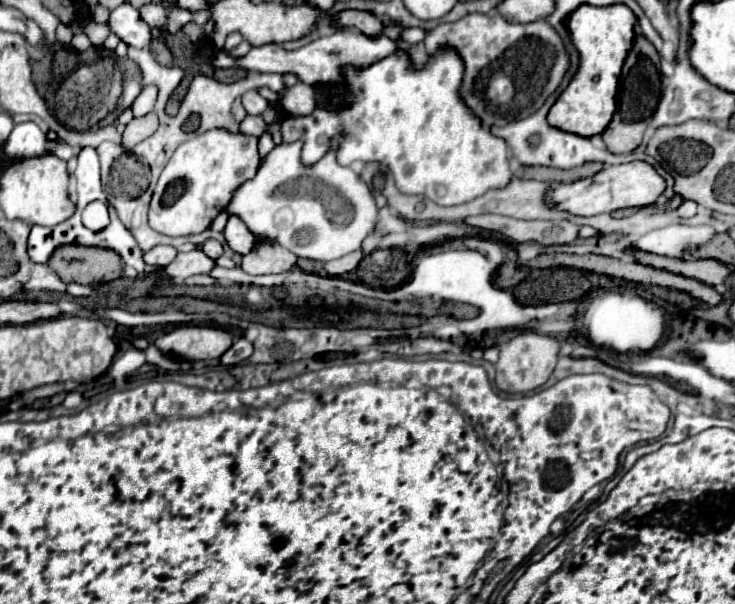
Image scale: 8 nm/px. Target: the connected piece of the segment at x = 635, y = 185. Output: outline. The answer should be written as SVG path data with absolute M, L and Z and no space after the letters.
M635 160L619 166L607 166L591 178L583 178L571 184L555 184L547 200L555 204L559 210L567 210L577 216L597 216L619 208L651 206L665 192L665 186L667 186L665 178L651 164Z

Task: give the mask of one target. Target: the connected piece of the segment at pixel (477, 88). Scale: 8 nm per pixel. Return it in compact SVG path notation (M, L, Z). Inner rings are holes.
M467 14L465 18L453 22L453 24L439 24L431 32L427 32L423 40L427 54L433 56L439 50L453 50L461 56L465 74L463 82L459 86L459 98L465 102L465 106L481 120L483 126L505 126L509 122L527 118L529 114L535 114L545 100L561 86L567 70L569 70L569 52L557 34L557 30L547 24L545 20L519 24L509 22L501 18L501 14Z

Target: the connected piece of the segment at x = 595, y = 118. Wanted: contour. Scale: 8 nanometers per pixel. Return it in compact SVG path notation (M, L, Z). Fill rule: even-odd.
M583 4L567 18L567 26L571 30L571 40L581 54L581 66L549 110L549 124L589 138L601 134L617 110L619 76L625 64L625 54L629 54L629 46L633 46L637 16L623 4L603 8Z

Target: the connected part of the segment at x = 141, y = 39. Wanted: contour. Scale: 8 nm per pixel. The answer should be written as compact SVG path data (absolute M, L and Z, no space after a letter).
M129 2L115 8L109 16L111 30L129 46L133 48L149 48L151 44L151 28L141 18L139 10L133 8Z

